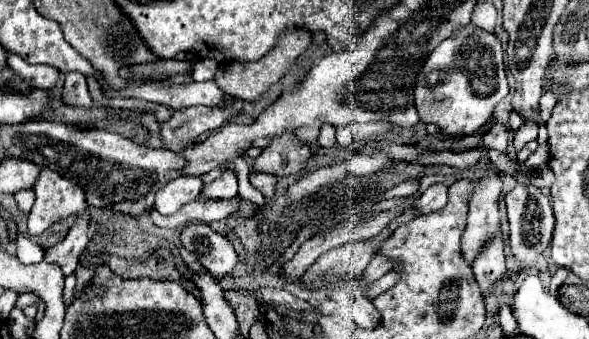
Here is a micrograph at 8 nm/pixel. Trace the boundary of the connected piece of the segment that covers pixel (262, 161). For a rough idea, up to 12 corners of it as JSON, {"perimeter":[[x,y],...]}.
{"perimeter":[[282,134],[260,152],[254,172],[278,176],[304,168],[310,146]]}

